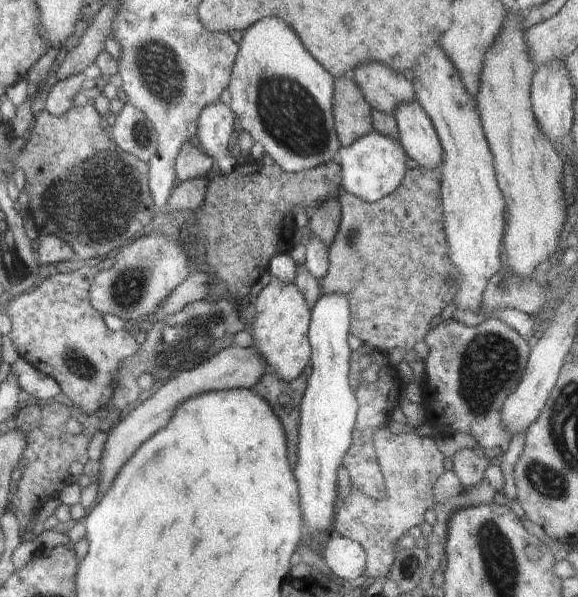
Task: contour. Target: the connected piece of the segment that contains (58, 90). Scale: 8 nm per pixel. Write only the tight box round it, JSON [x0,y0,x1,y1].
[41,71,86,116]

